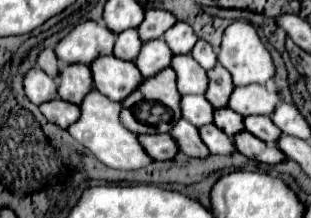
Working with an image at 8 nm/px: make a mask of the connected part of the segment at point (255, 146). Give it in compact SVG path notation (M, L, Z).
M246 131L236 133L232 137L232 143L234 143L236 151L246 155L248 159L254 159L254 161L260 161L260 163L268 163L268 165L284 161L284 153L276 145L268 145L268 143L252 137Z

